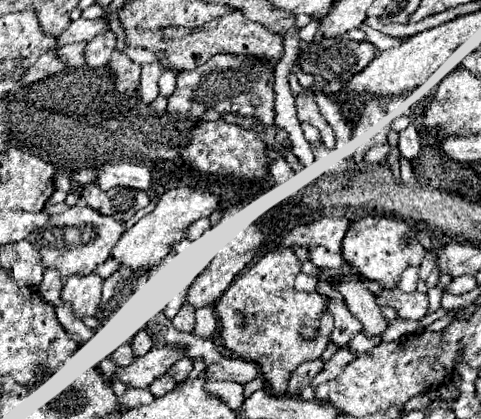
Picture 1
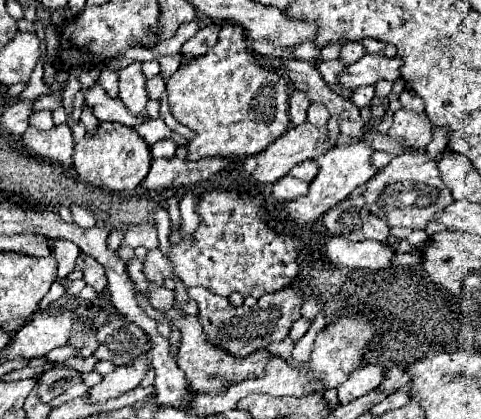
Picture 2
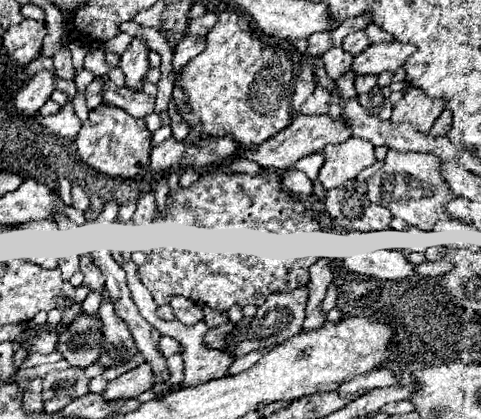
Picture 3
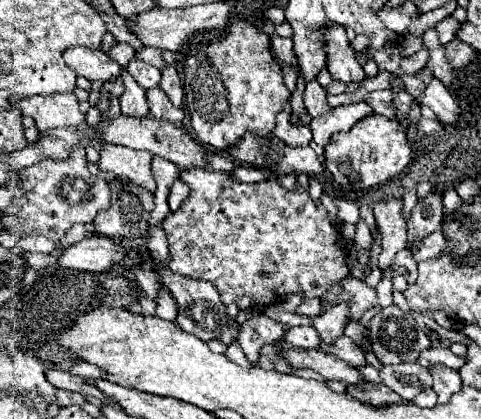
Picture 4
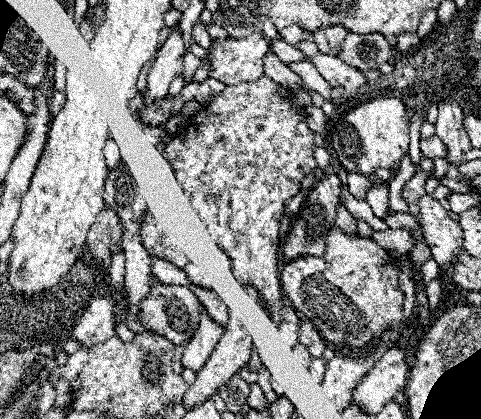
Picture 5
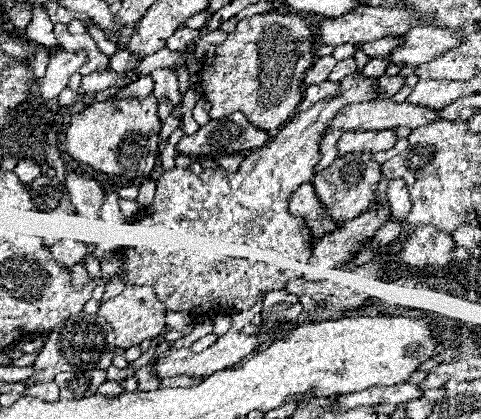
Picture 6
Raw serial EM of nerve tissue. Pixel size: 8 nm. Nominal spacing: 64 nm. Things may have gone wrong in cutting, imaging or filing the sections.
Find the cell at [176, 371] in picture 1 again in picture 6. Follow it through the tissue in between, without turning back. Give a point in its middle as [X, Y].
[347, 67]

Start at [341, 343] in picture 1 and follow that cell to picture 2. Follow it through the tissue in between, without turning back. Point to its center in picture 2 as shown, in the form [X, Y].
[156, 87]

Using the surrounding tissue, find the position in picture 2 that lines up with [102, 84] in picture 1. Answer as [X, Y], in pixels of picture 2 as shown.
[358, 347]

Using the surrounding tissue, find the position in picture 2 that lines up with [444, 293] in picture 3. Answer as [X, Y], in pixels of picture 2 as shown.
[439, 283]

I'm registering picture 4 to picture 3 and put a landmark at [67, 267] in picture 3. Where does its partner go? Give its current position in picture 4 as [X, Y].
[414, 258]

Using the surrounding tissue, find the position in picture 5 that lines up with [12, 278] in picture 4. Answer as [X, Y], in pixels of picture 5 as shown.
[39, 358]

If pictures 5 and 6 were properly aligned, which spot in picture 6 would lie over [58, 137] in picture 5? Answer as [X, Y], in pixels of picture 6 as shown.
[286, 394]

